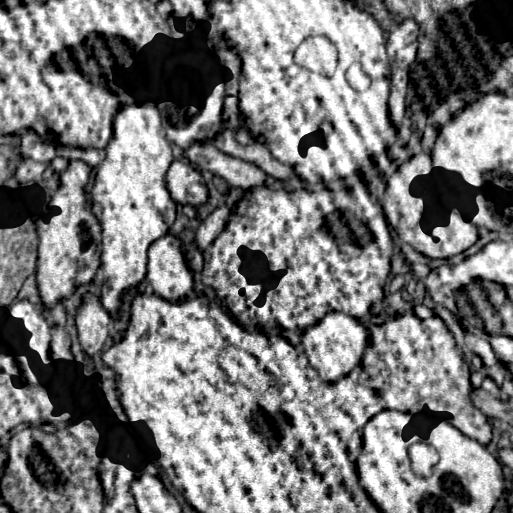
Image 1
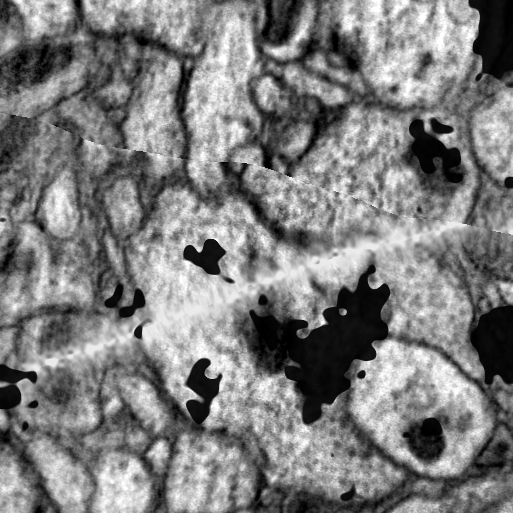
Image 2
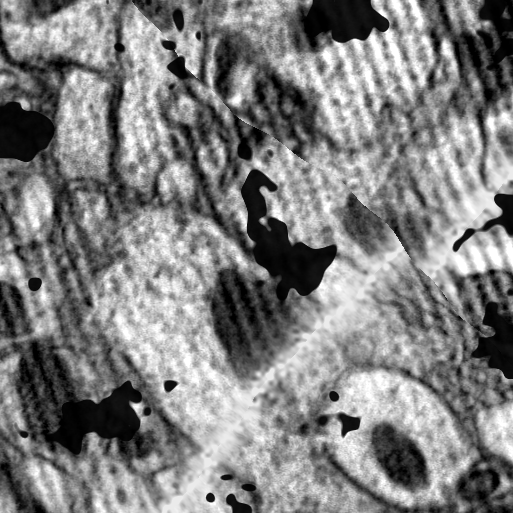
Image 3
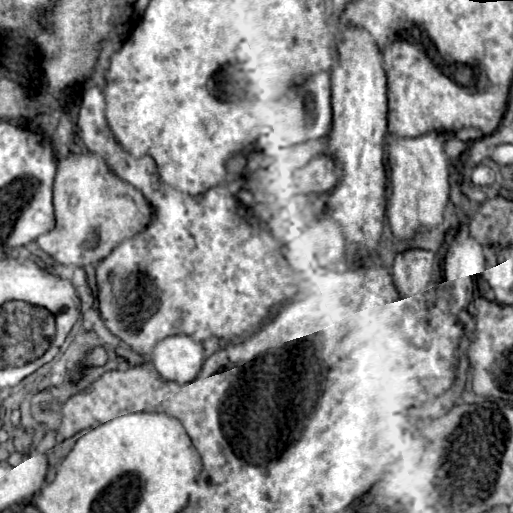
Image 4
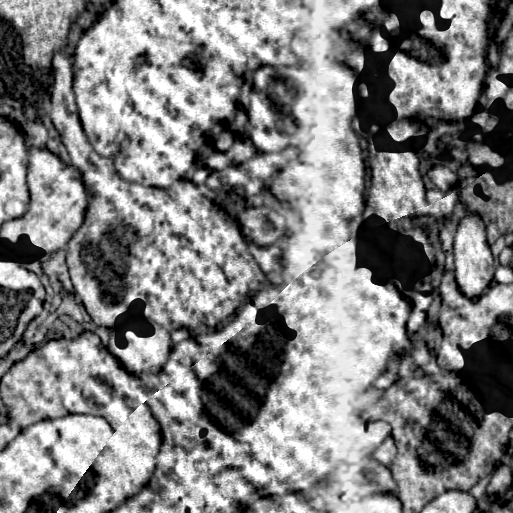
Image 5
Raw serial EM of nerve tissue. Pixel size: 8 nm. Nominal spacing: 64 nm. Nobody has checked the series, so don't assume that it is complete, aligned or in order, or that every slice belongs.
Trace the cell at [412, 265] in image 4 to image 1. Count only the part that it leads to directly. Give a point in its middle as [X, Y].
[91, 321]

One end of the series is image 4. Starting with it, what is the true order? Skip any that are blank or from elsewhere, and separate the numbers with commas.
4, 3, 5, 2, 1

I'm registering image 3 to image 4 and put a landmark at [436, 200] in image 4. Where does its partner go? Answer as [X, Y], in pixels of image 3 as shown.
[66, 130]

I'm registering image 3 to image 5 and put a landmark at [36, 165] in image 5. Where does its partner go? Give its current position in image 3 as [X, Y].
[473, 135]

